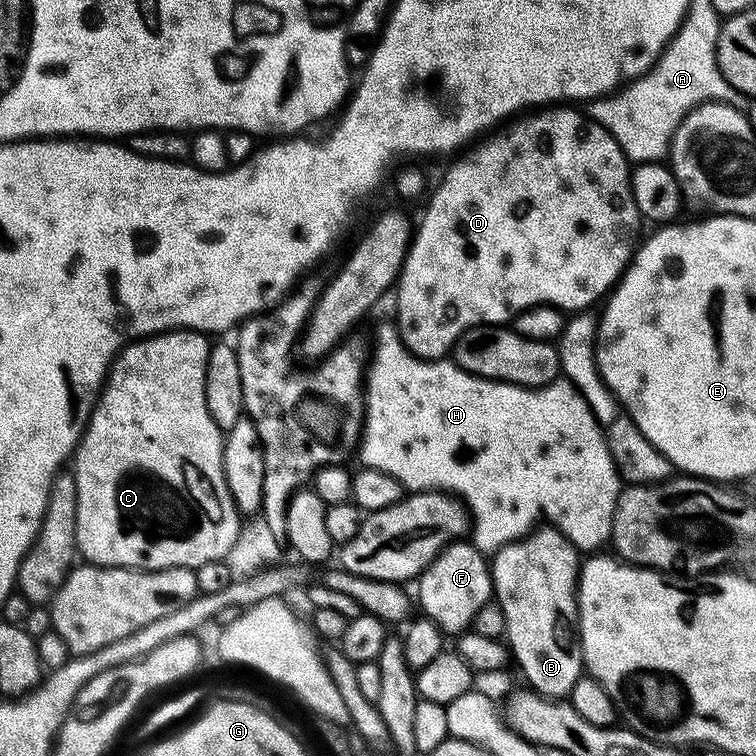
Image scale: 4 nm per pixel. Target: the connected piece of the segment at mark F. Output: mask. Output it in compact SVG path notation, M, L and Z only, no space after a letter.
M453 542L447 548L441 550L436 559L425 572L421 572L418 577L420 584L420 600L418 596L418 608L420 608L427 619L433 620L440 627L440 631L445 634L451 632L463 633L473 627L473 620L484 604L493 599L494 589L492 587L492 574L489 561L485 553L480 552L475 544L471 542Z

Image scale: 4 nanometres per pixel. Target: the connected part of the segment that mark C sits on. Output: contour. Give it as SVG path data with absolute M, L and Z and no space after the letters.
M169 330L163 334L153 334L147 338L141 338L135 342L129 343L116 357L108 374L108 379L104 381L104 387L96 401L96 406L92 410L92 415L88 417L87 429L74 453L76 460L76 469L74 475L76 485L78 486L78 518L76 519L76 546L79 555L89 564L99 564L102 568L135 568L145 572L157 572L160 568L191 568L193 570L201 568L206 562L225 559L228 551L234 546L235 540L239 536L242 515L235 502L232 500L231 492L227 488L226 478L223 472L223 447L222 430L210 418L210 410L206 406L206 390L204 389L204 379L206 378L206 362L208 361L208 349L210 340L207 335L201 334L195 330Z

